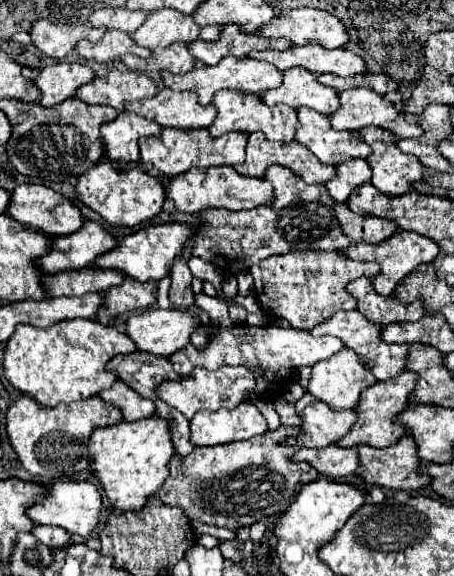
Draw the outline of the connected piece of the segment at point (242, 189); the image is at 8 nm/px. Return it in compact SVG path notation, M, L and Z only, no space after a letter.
M206 167L190 169L178 177L172 177L166 185L166 195L176 203L178 211L198 213L212 207L224 207L230 211L236 209L254 209L264 203L272 203L272 185L266 179L252 179L240 175L234 167Z

